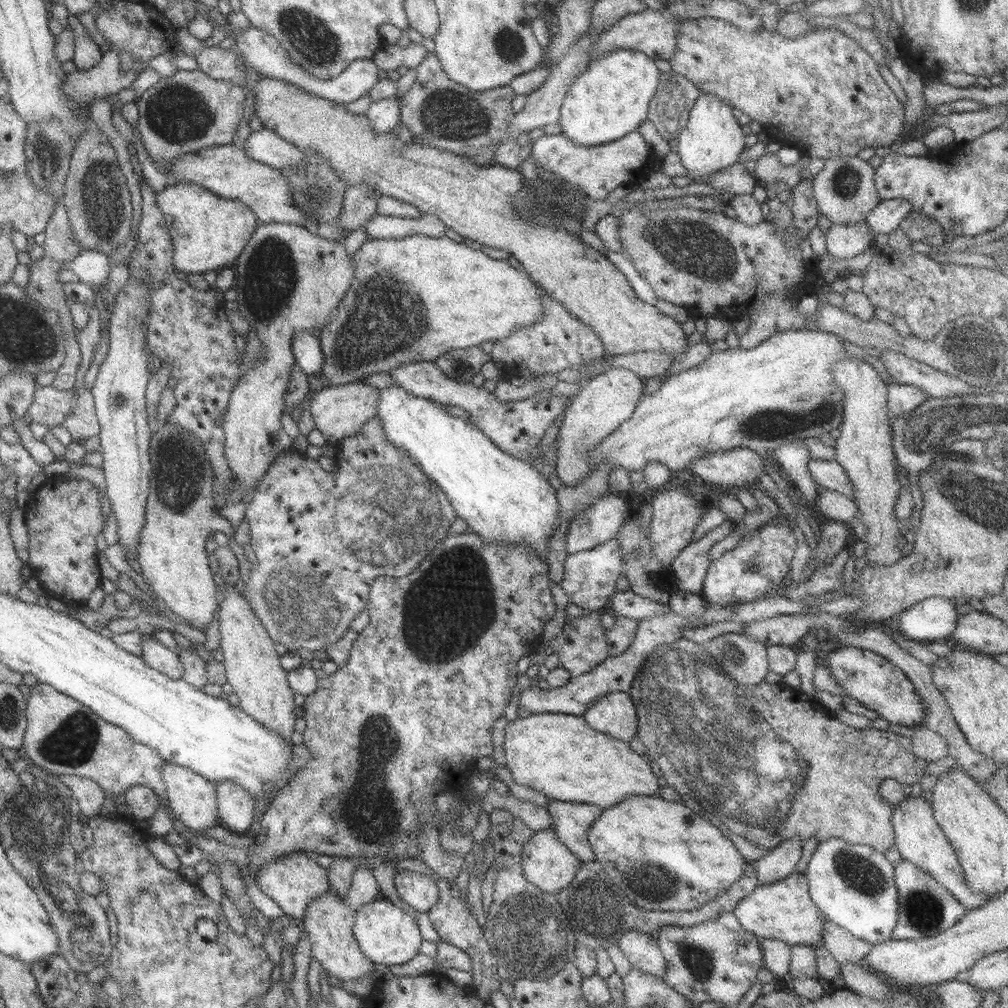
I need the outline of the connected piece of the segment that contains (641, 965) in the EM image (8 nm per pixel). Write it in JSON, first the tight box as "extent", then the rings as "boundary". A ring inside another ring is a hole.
{"extent":[619,929,666,980],"boundary":[[[628,929],[621,934],[619,948],[626,954],[632,967],[642,974],[656,976],[664,980],[666,959],[657,944],[657,940],[638,929]]]}

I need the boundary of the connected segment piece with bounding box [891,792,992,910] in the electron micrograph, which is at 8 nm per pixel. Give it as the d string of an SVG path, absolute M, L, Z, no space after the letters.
M908 794L906 798L896 804L892 813L892 826L895 832L895 846L901 854L901 858L916 863L926 870L946 890L949 890L968 910L978 908L986 904L992 896L976 894L966 884L962 867L960 866L954 847L944 834L933 815L933 806L924 798L914 797Z

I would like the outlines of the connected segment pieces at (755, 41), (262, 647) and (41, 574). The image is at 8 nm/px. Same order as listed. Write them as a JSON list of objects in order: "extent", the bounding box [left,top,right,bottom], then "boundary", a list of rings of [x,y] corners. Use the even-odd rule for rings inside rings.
[{"extent":[671,17,905,158],"boundary":[[[712,17],[698,18],[696,20],[686,20],[680,23],[678,27],[678,42],[676,43],[676,51],[671,62],[671,69],[678,75],[685,76],[690,79],[704,93],[716,95],[718,98],[725,100],[730,106],[736,107],[745,112],[752,120],[760,123],[763,132],[770,138],[776,138],[782,146],[784,140],[792,146],[796,146],[802,154],[808,154],[811,158],[836,158],[837,156],[857,156],[858,152],[864,148],[874,148],[889,146],[897,140],[904,128],[905,105],[898,101],[898,97],[892,89],[888,87],[886,81],[879,72],[879,64],[876,63],[869,54],[863,51],[859,43],[846,36],[838,30],[815,30],[808,32],[804,36],[798,38],[784,38],[777,31],[768,32],[760,30],[760,32],[748,32],[748,30],[740,30],[734,24]]]},{"extent":[218,584,297,743],"boundary":[[[234,584],[218,588],[220,597],[220,636],[224,653],[227,681],[240,699],[239,707],[249,714],[258,724],[279,734],[286,743],[292,743],[297,721],[294,715],[295,692],[290,688],[288,671],[280,664],[280,654],[275,649],[276,643],[265,629],[263,622],[256,617],[248,600],[239,594]]]},{"extent":[23,472,104,605],"boundary":[[[71,472],[54,475],[48,477],[39,488],[33,489],[31,498],[23,510],[25,512],[24,520],[30,536],[28,564],[31,566],[32,574],[42,582],[47,591],[47,596],[55,597],[64,602],[72,600],[72,602],[85,605],[92,592],[98,586],[101,586],[102,579],[98,563],[96,538],[102,533],[104,522],[97,488],[84,479],[80,480]]]}]

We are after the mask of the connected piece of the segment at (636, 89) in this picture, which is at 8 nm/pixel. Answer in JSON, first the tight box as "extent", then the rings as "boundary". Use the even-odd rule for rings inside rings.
{"extent":[559,48,660,146],"boundary":[[[618,48],[596,58],[567,90],[559,121],[562,134],[578,145],[590,146],[638,131],[649,117],[649,104],[657,93],[660,75],[655,61],[636,50]]]}

